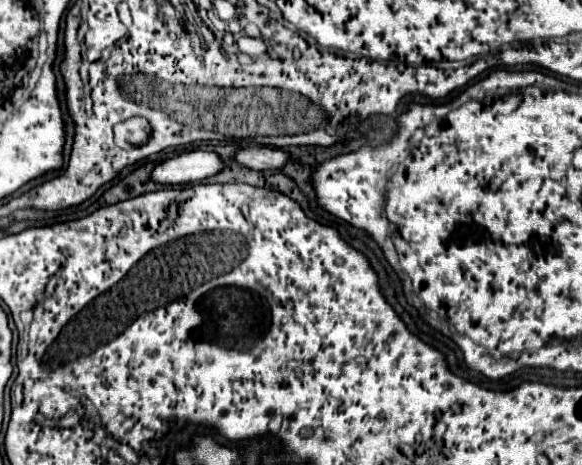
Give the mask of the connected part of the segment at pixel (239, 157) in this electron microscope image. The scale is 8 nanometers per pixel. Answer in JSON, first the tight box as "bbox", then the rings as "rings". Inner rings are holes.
{"bbox":[235,147,289,171],"rings":[[[247,147],[237,151],[235,161],[257,171],[279,171],[287,165],[289,153],[271,147]]]}

